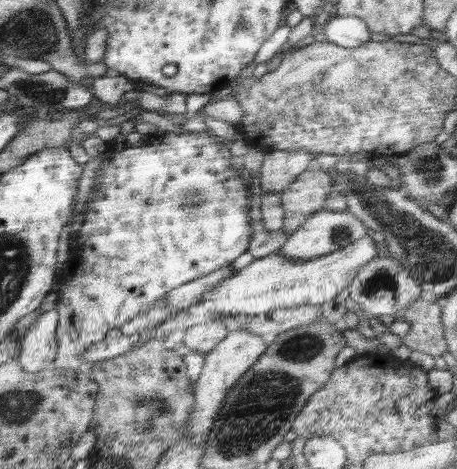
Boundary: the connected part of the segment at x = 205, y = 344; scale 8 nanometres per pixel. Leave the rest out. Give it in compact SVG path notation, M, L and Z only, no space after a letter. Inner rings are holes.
M215 319L212 322L200 323L186 329L183 338L184 349L175 347L171 350L183 356L186 351L203 353L205 356L211 352L228 334L223 319Z

